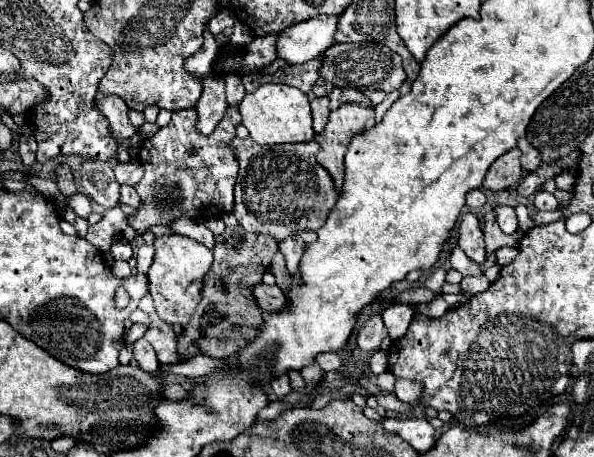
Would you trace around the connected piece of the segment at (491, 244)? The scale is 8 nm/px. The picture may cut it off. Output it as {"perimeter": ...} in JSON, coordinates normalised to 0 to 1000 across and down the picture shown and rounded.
{"perimeter":[[[818,468],[818,477],[815,477],[818,486],[815,486],[815,525],[818,525],[818,556],[822,560],[828,560],[838,543],[845,543],[845,538],[872,538],[872,530],[875,530],[875,516],[872,512],[848,512],[845,503],[842,503],[842,495],[835,490],[835,481],[832,481],[832,468]]]}

